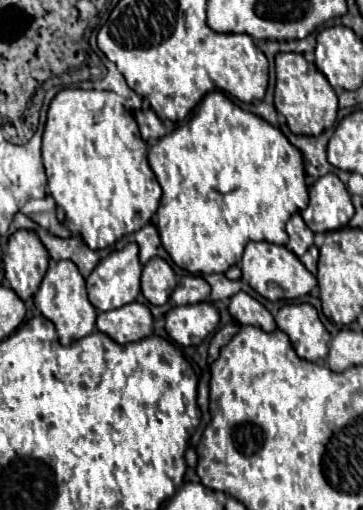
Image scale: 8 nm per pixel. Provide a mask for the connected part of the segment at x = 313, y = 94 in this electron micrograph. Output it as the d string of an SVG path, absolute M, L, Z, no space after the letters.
M276 54L276 90L274 106L286 116L286 122L294 134L318 136L326 128L334 126L338 98L324 74L308 62L302 54Z

